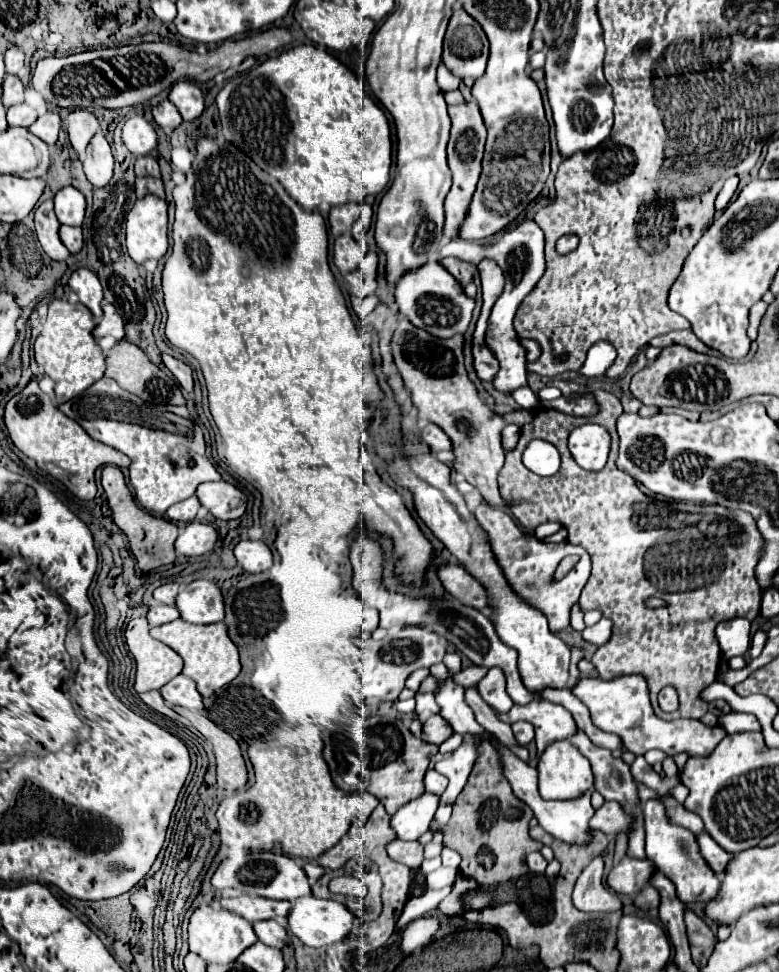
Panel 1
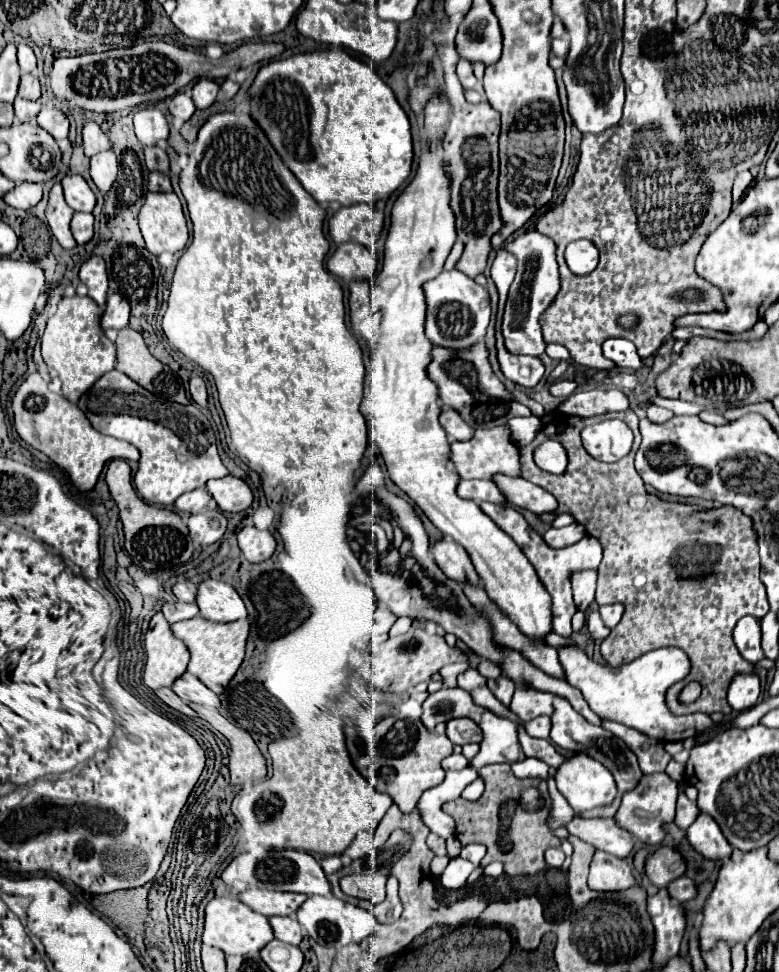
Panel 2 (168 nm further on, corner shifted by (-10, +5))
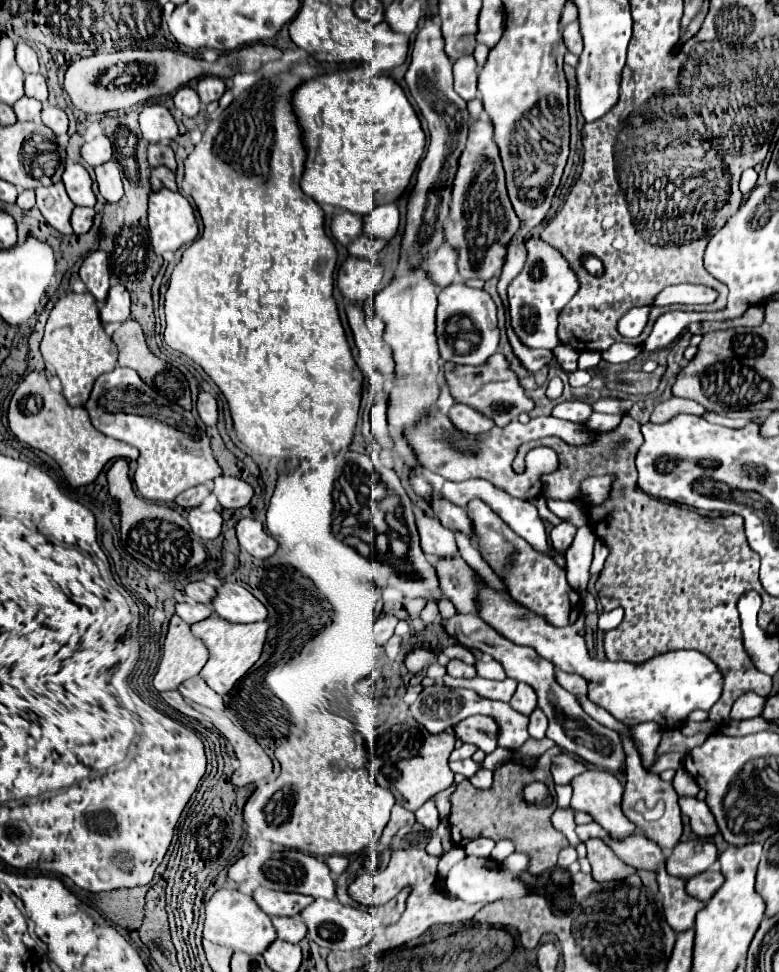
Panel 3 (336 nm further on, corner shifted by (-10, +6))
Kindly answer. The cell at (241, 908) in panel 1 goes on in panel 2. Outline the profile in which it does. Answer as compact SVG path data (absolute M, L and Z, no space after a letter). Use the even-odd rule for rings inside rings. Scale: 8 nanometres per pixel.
M250 888L238 894L240 902L250 906L258 914L264 914L266 918L294 916L306 898L308 898L306 894L288 894L288 892L272 892L258 888Z

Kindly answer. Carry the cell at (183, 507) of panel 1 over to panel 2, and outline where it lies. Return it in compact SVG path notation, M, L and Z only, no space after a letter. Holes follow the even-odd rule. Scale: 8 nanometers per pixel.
M200 488L200 490L192 490L192 492L188 492L188 494L182 494L182 496L176 500L174 506L176 506L180 512L198 514L198 512L202 512L202 510L208 506L210 500L212 500L212 496L210 496L204 488Z

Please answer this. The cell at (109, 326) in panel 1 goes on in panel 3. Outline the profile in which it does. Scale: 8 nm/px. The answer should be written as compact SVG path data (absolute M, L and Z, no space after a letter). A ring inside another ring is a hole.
M122 283L112 285L106 305L100 309L100 319L102 323L110 323L110 321L122 323L128 317L130 317L130 293Z

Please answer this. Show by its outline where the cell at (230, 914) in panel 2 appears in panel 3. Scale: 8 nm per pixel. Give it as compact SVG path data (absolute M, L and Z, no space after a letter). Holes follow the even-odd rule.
M218 889L206 903L204 939L216 945L244 951L248 955L256 955L268 949L268 945L276 939L276 931L272 927L270 917L256 905L256 901L250 895L244 895L234 889Z

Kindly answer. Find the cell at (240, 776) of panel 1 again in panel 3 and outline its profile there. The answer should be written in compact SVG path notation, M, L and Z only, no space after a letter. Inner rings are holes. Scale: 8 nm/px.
M200 707L198 711L208 713L210 721L216 725L216 729L232 743L232 747L236 751L236 757L240 761L238 771L232 775L232 783L236 787L250 785L250 783L254 783L258 779L264 779L272 773L272 761L264 753L264 749L258 745L254 735L250 735L242 727L234 725L224 713L216 713L216 711L210 711L206 707Z

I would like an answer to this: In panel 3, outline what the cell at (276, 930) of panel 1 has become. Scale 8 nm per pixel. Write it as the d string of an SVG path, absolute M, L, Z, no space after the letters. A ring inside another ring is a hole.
M272 917L272 923L282 941L300 943L306 937L306 923L300 917Z

